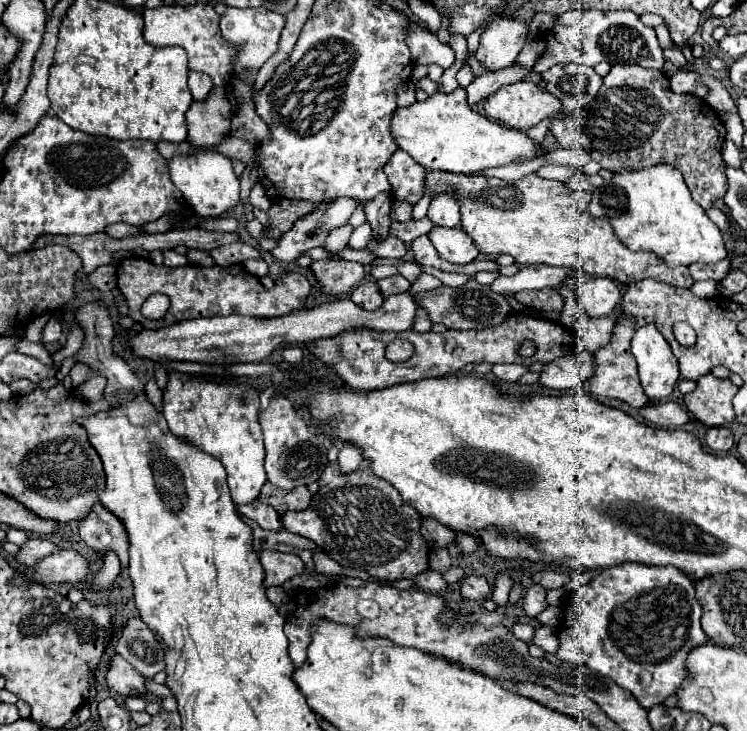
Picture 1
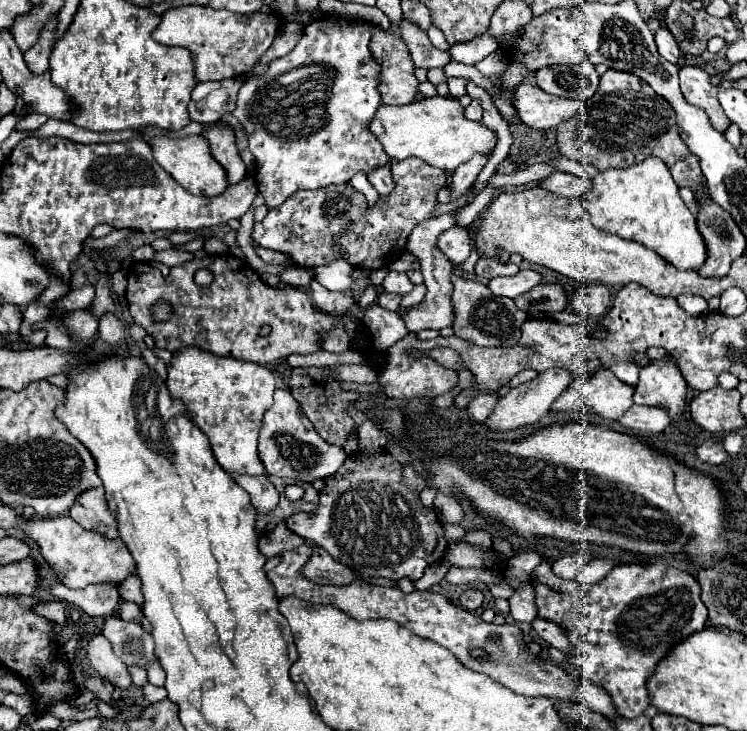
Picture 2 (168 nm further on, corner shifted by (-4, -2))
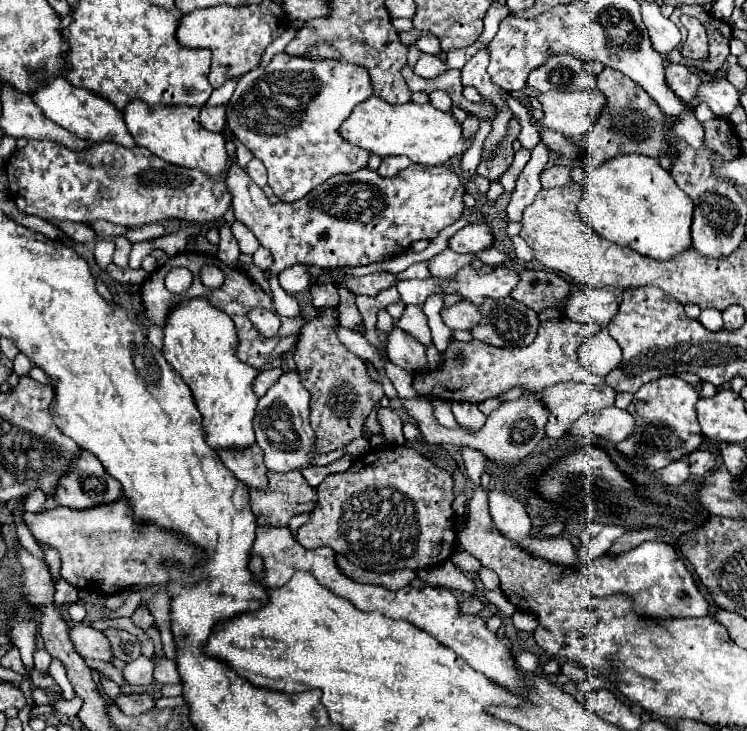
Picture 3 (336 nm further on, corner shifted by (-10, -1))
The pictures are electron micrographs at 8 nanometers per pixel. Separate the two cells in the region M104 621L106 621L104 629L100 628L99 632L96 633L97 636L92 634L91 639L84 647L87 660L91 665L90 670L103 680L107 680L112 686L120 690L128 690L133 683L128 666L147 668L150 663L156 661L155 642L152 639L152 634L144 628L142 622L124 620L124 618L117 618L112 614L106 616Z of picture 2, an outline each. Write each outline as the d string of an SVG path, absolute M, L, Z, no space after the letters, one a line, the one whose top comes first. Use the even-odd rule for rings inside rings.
M112 614L106 616L104 621L104 629L100 628L99 632L111 642L114 653L126 665L147 668L156 661L155 642L142 622L124 620Z
M92 634L87 645L84 647L87 660L91 665L92 672L103 680L107 680L112 686L120 690L128 690L132 686L132 678L128 665L114 653L111 642L101 634Z

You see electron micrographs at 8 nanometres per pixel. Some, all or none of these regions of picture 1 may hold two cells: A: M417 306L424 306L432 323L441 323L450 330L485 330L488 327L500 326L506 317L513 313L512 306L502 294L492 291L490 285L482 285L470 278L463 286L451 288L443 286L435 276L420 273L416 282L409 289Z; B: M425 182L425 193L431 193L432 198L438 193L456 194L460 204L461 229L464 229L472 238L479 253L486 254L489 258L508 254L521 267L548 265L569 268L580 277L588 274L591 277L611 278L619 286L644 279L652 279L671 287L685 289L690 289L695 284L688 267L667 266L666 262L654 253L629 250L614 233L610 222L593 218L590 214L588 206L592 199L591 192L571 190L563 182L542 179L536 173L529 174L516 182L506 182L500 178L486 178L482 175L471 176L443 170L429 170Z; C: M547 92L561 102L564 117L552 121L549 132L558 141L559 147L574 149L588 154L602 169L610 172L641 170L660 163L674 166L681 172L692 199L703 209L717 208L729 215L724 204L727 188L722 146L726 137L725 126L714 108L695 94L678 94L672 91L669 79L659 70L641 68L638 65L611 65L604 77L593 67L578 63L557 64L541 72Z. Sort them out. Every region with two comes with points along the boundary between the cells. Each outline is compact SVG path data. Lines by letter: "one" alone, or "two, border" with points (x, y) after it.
A: two, border (442, 286), (440, 285), (412, 295)
B: one
C: two, border (603, 77), (602, 83), (595, 95), (586, 104), (573, 112), (565, 113)

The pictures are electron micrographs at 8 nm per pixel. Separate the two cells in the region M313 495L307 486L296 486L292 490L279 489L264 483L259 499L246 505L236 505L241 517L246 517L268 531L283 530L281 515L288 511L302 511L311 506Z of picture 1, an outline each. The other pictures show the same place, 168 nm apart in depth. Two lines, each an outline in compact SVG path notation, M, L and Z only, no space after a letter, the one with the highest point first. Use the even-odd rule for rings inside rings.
M267 481L261 488L259 501L272 506L278 515L283 515L288 511L306 510L311 506L312 497L307 486L296 486L292 490L285 490Z
M259 499L246 505L236 505L236 509L241 517L256 522L264 530L274 532L283 530L281 515L278 515L272 506L259 501Z

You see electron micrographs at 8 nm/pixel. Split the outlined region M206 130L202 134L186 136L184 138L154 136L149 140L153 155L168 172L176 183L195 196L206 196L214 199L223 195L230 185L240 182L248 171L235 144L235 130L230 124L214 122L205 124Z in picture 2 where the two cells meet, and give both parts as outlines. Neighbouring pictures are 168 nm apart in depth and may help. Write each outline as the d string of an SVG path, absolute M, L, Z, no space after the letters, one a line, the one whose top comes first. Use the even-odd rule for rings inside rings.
M214 122L205 124L203 139L210 147L210 153L222 164L229 177L230 185L240 182L248 171L235 144L235 130L230 124Z
M201 134L186 136L184 138L154 136L149 140L153 155L168 172L176 183L183 189L195 196L206 196L207 199L214 199L223 195L223 192L230 186L226 170L210 153L210 147Z

